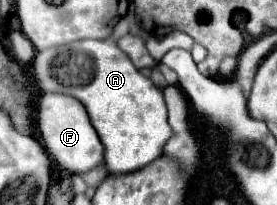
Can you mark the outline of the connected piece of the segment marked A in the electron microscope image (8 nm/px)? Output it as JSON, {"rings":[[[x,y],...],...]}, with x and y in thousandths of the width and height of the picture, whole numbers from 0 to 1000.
{"rings":[[[415,180],[386,190],[292,190],[220,229],[177,229],[134,249],[119,288],[119,385],[155,454],[227,454],[285,483],[343,620],[365,698],[379,707],[379,815],[386,844],[473,844],[473,824],[502,824],[502,805],[531,805],[531,785],[588,756],[588,707],[617,668],[625,629],[603,590],[603,522],[588,483],[588,444],[552,415],[538,376],[523,376],[473,288],[422,229]]]}

